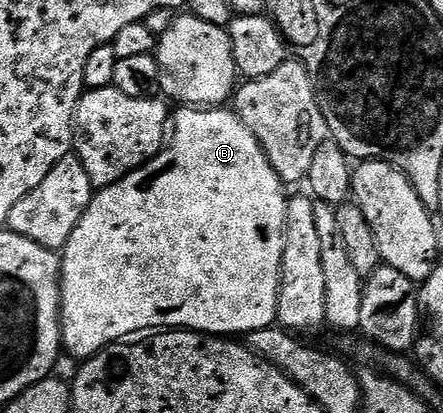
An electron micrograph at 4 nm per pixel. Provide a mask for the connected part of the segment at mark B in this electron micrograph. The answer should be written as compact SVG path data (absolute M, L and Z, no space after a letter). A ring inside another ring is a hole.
M184 107L179 111L181 113L174 117L174 132L167 138L164 148L152 160L128 173L122 180L99 190L64 245L60 262L60 339L67 356L69 353L72 357L80 357L79 359L94 357L110 345L135 338L139 329L191 331L205 335L247 335L277 324L280 264L288 210L285 182L281 181L266 159L258 139L254 139L246 123L242 123L239 115L231 108Z

